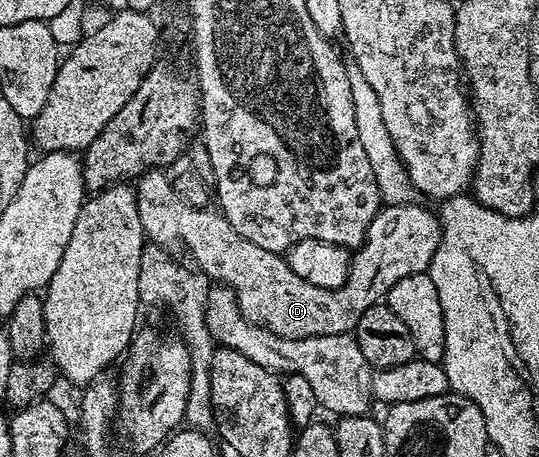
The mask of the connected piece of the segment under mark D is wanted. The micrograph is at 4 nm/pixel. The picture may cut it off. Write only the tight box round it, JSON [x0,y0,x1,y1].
[134,168,440,338]

